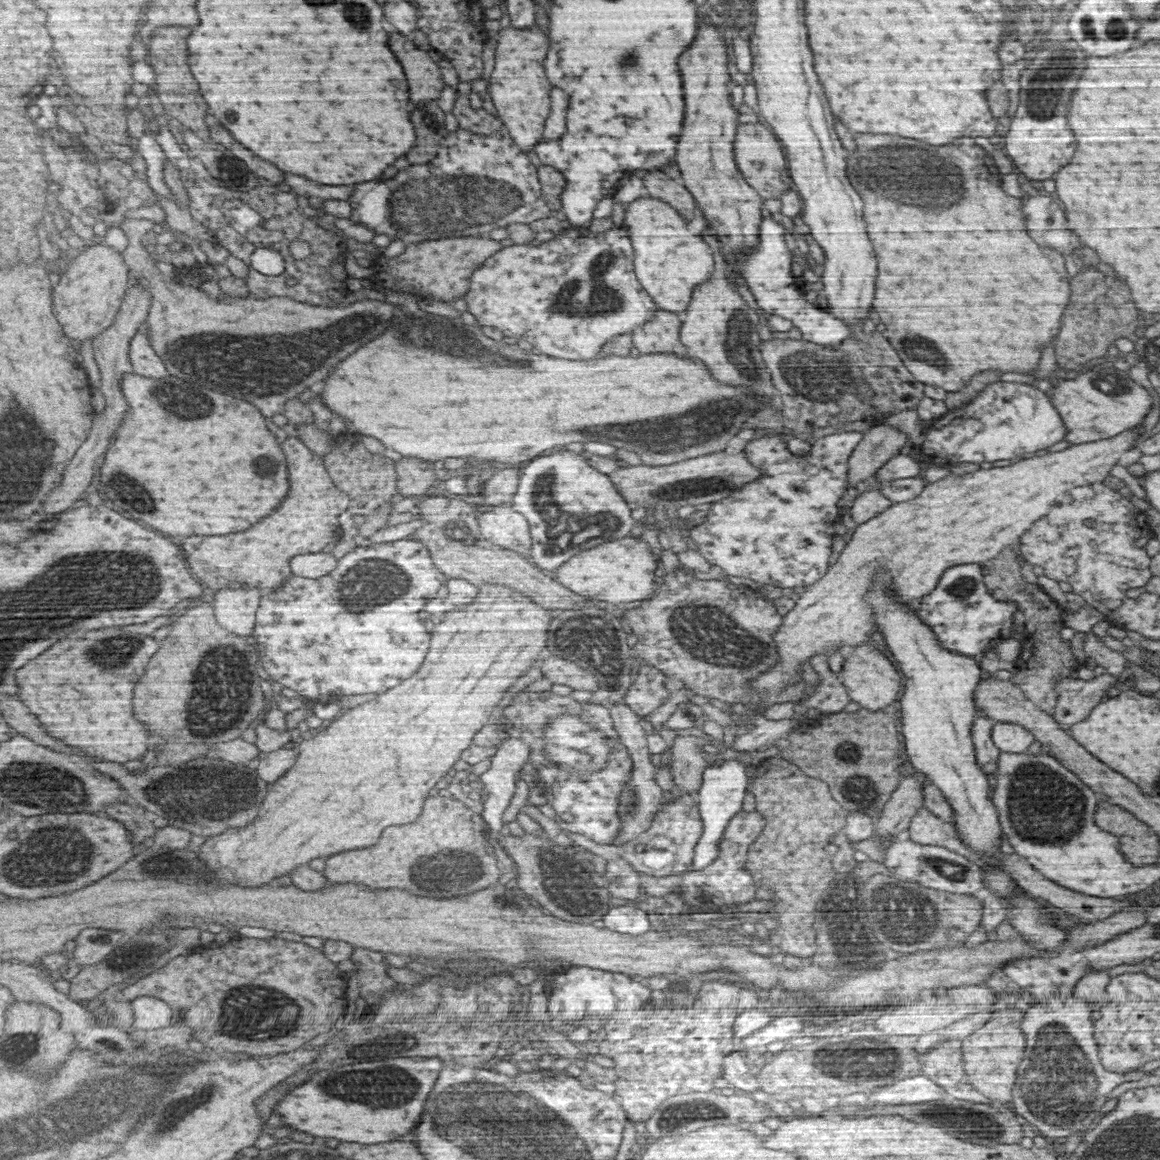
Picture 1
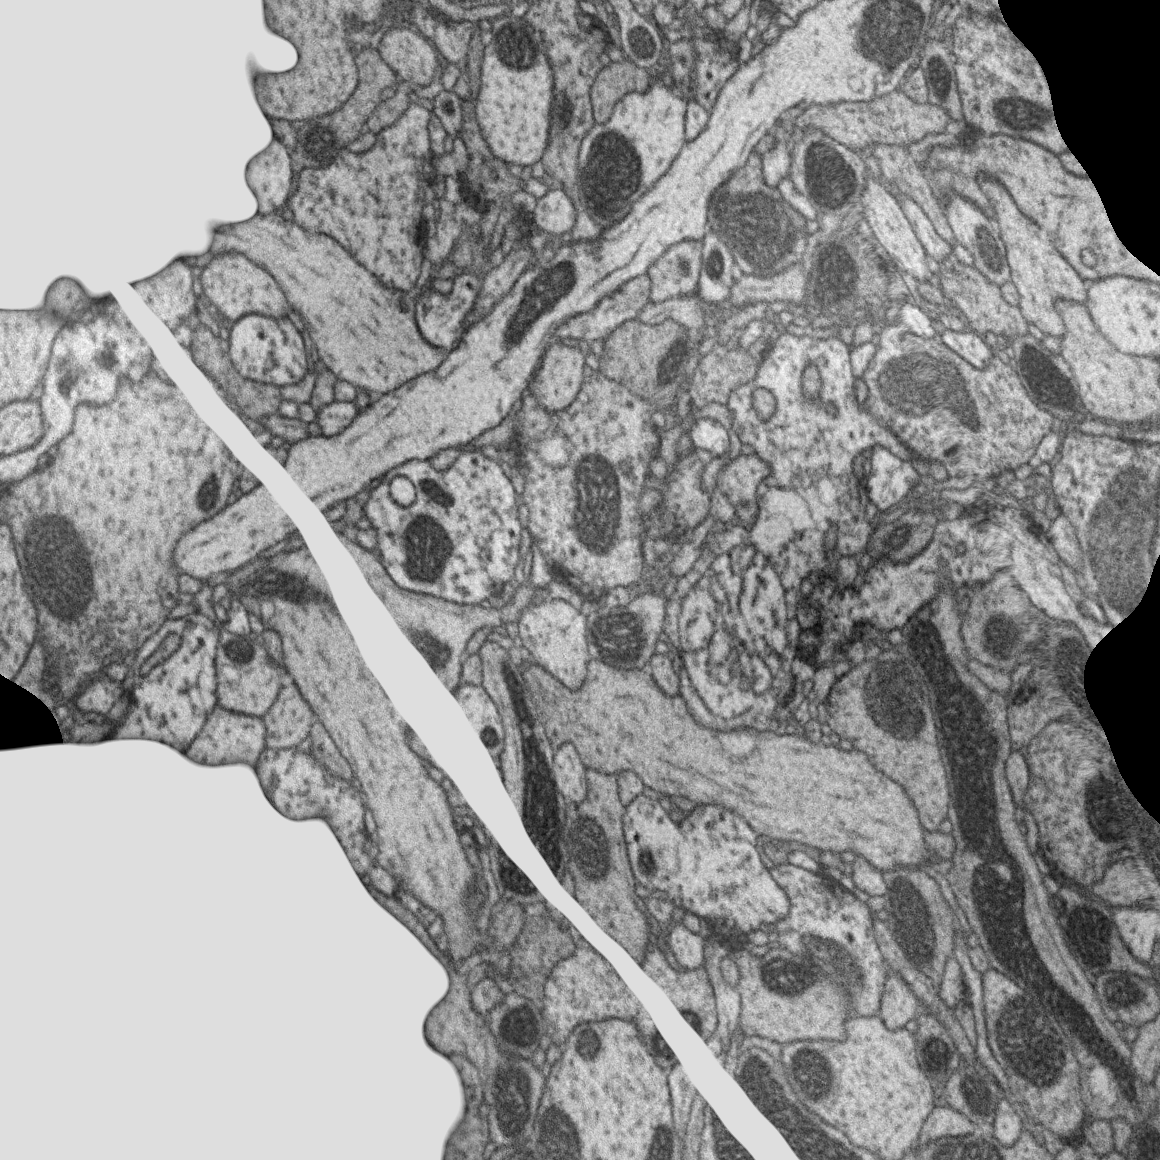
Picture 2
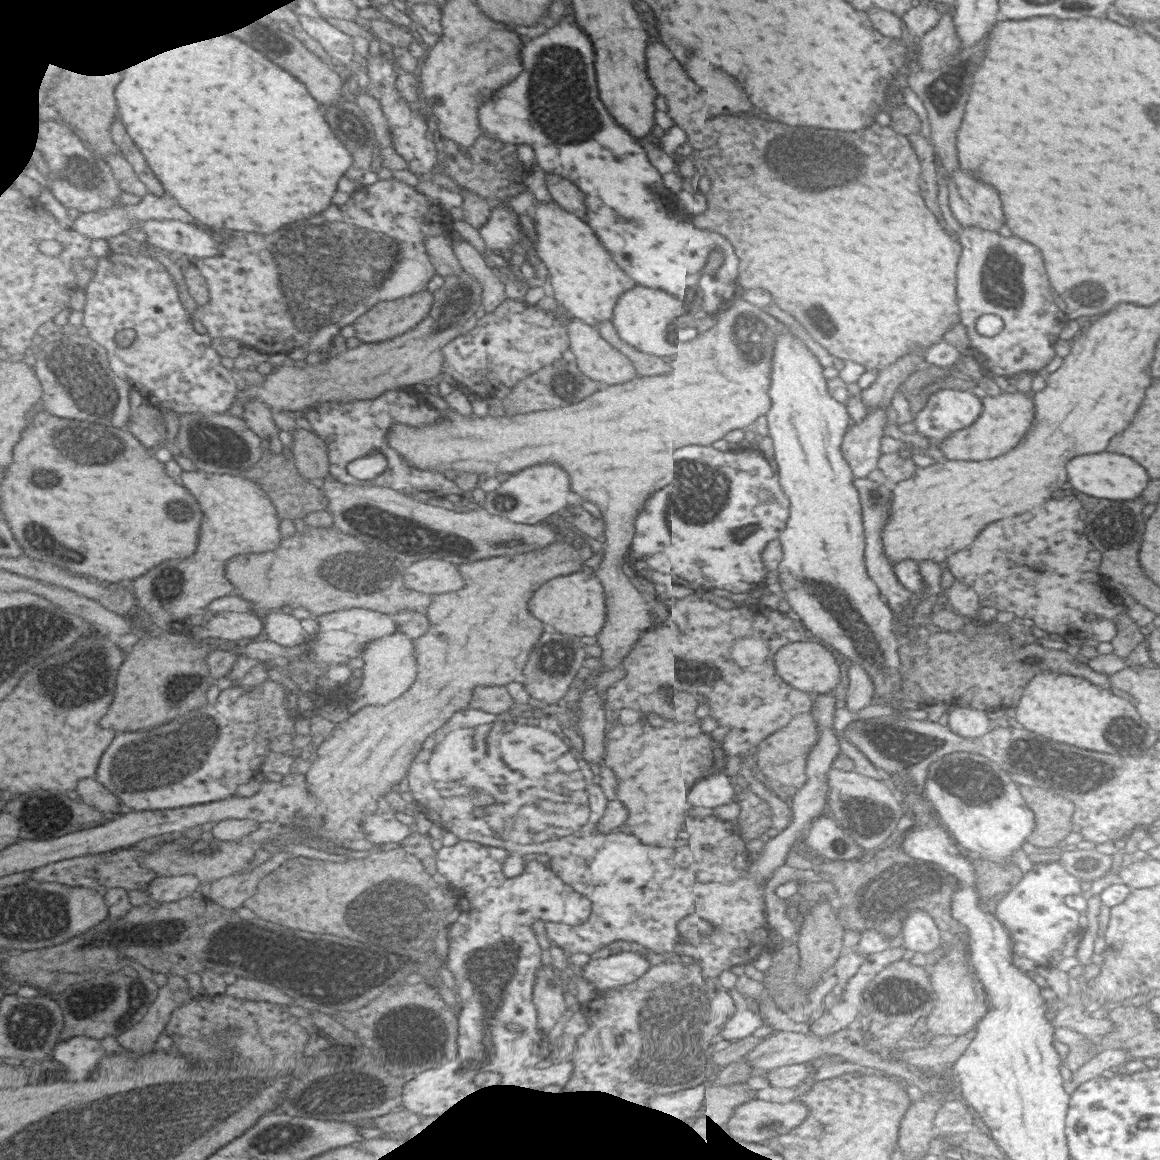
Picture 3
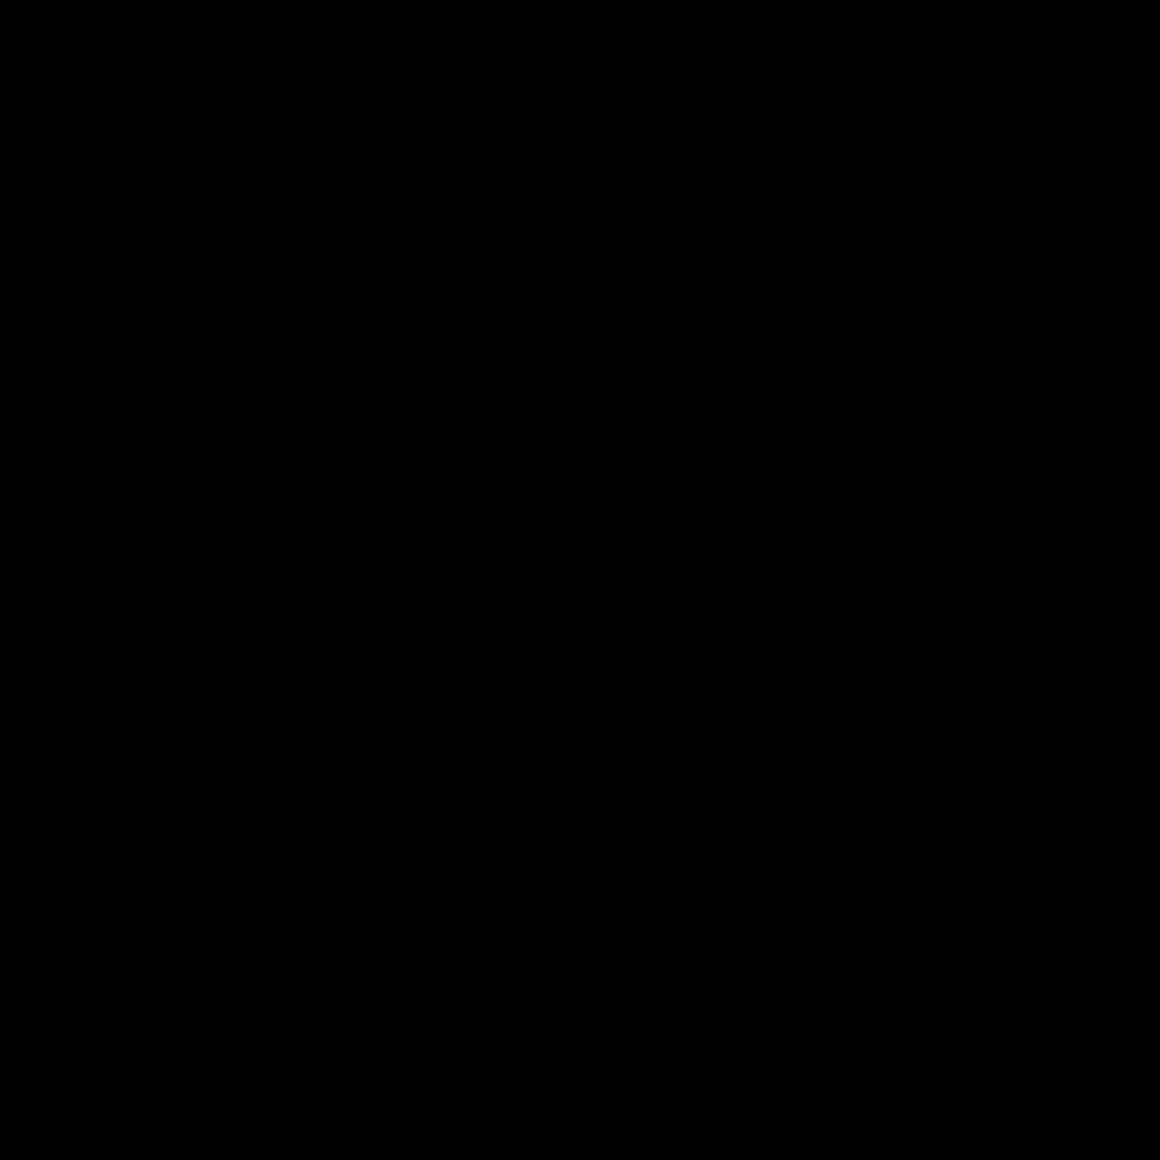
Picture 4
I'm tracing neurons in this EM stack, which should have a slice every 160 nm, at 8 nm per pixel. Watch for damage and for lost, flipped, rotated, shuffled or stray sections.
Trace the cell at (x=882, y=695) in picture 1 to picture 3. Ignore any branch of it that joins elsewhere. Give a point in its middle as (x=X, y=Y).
(x=807, y=666)

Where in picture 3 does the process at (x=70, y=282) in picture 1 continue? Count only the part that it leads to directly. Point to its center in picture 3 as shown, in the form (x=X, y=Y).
(x=7, y=390)

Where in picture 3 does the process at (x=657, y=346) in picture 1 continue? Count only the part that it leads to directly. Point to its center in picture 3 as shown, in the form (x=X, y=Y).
(x=596, y=358)

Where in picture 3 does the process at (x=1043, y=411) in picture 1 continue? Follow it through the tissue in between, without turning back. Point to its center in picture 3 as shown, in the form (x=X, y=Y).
(x=947, y=411)

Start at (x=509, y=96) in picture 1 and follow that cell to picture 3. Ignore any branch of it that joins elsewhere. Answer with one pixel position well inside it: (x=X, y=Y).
(x=477, y=57)

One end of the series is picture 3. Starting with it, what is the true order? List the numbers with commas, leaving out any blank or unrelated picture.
3, 2, 1

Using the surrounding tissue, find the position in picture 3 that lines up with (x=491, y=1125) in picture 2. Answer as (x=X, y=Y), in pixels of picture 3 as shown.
(x=146, y=393)

